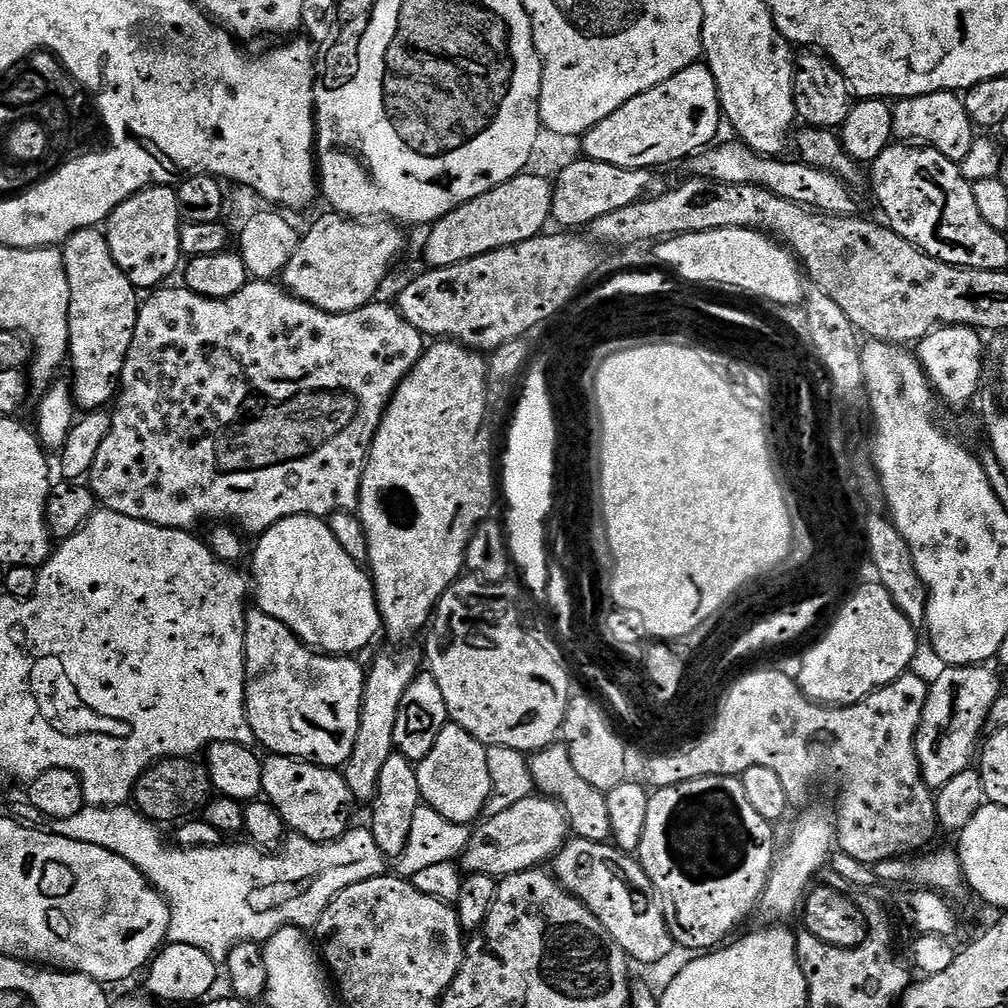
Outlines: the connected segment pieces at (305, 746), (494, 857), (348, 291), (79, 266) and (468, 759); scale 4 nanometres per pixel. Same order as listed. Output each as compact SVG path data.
M259 606L253 607L244 618L244 709L248 711L248 721L252 732L256 736L256 744L268 749L269 753L278 756L293 756L296 760L308 760L312 764L321 764L324 768L339 769L348 763L350 754L354 750L354 738L358 738L358 722L362 714L362 702L364 701L364 678L366 675L365 665L360 665L359 659L352 656L329 656L317 652L314 648L302 643L288 629L285 624L278 622L278 618L270 618Z
M539 794L522 798L502 814L489 815L480 826L471 833L462 857L463 871L478 876L503 878L541 867L543 860L551 861L570 839L568 819L560 805Z
M331 210L325 213L325 216L320 216L313 222L312 229L305 236L303 233L290 262L286 262L282 273L282 284L302 302L318 306L318 310L326 310L334 314L353 312L377 299L376 291L383 286L392 263L404 252L405 229L384 218L377 219L375 222L365 222L360 218L341 216L340 213Z
M99 227L78 230L62 245L64 269L70 282L68 354L72 364L72 398L84 412L104 410L115 401L120 375L134 338L134 326L140 313L138 289L122 274L110 254L108 240Z
M451 722L445 726L442 734L438 734L438 742L434 742L434 750L416 764L416 773L421 801L442 814L444 820L471 825L472 820L479 821L485 815L492 793L488 748L481 740L462 730L462 726Z

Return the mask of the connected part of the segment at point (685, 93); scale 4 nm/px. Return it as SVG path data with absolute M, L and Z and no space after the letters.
M697 62L674 74L674 78L666 78L666 82L638 94L638 98L630 98L610 118L602 118L598 126L584 133L583 155L619 168L657 170L705 151L717 139L720 124L720 95L714 74L710 74L707 63Z

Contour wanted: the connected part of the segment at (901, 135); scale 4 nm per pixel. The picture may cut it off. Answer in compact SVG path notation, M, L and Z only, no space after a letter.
M935 92L897 99L892 109L892 135L900 142L915 142L938 150L959 165L966 154L970 154L970 146L978 138L970 114L966 114L963 99L954 92Z

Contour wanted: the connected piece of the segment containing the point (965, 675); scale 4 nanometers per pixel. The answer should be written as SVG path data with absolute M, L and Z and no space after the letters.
M948 666L936 681L931 681L916 731L918 766L928 788L938 790L950 778L958 778L958 774L973 767L978 745L986 732L990 706L994 706L1002 691L999 678L990 669L988 666Z

